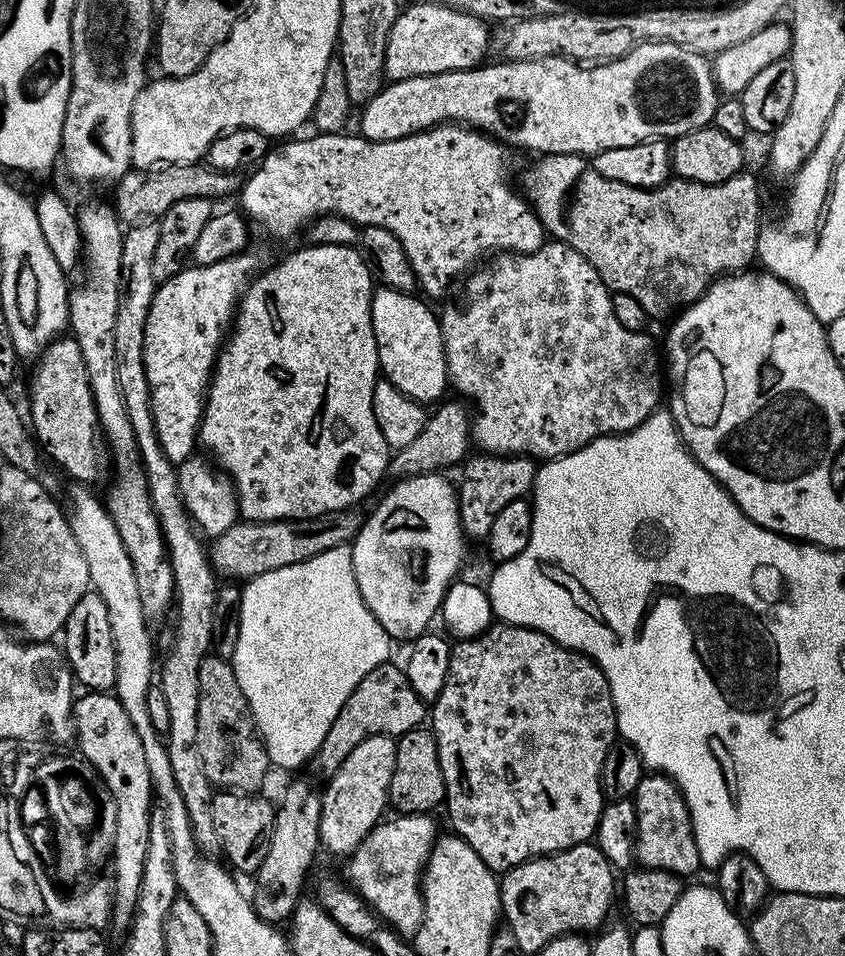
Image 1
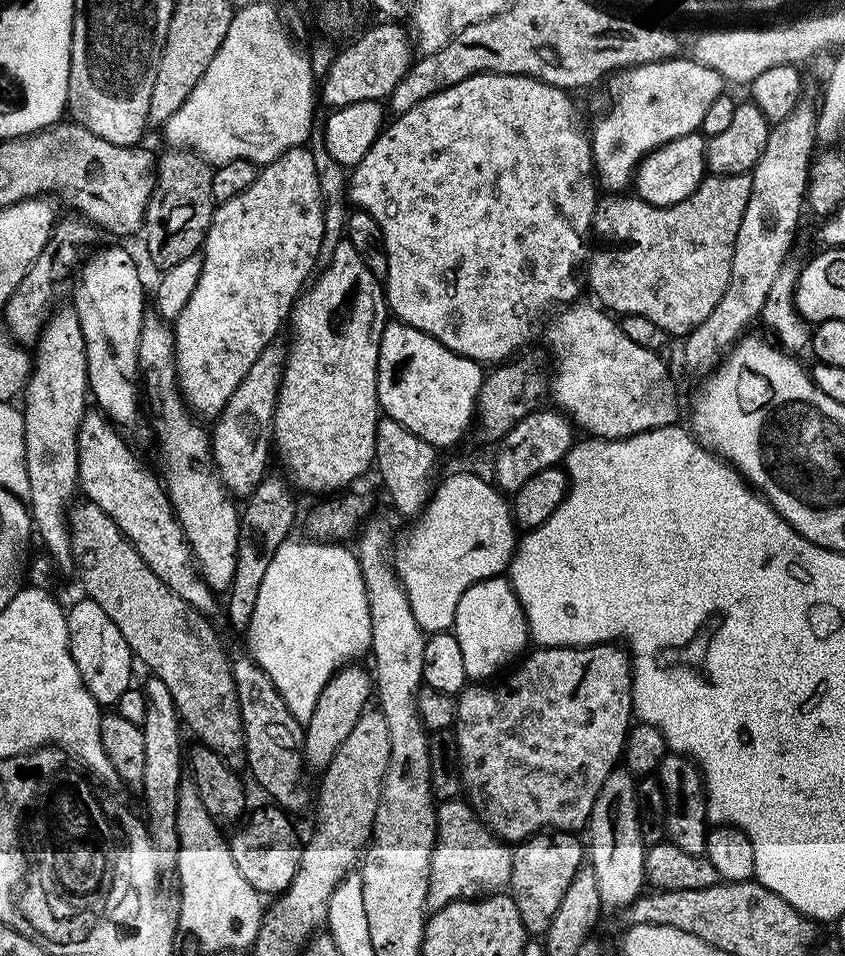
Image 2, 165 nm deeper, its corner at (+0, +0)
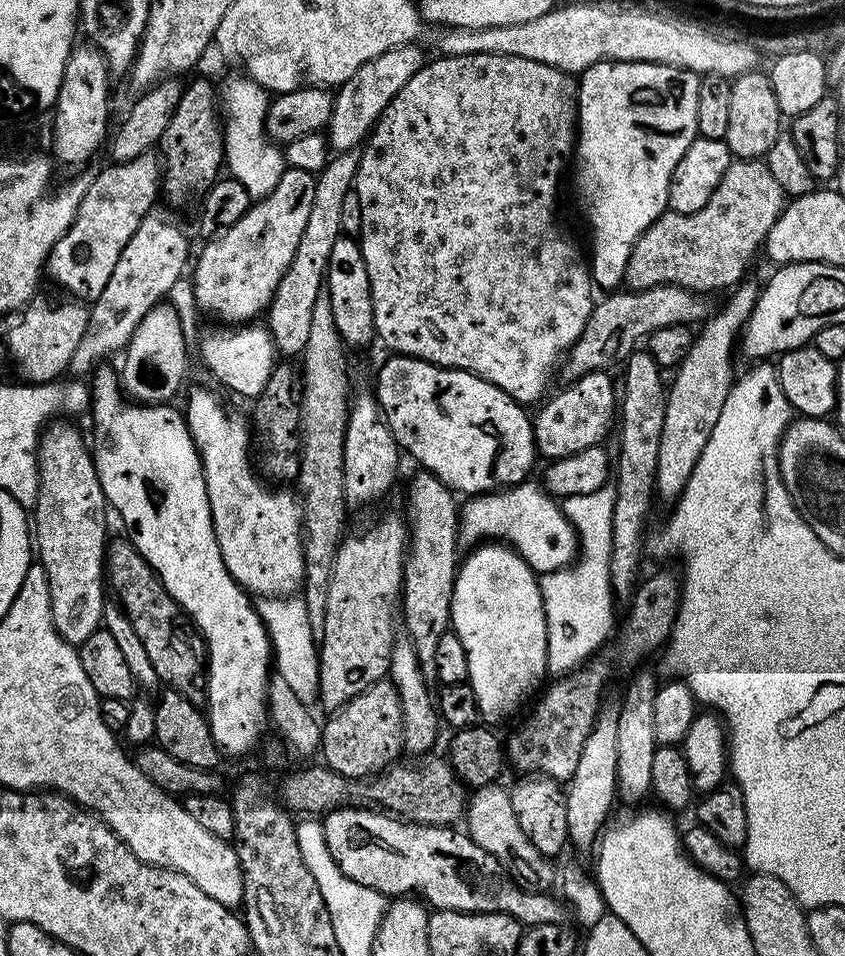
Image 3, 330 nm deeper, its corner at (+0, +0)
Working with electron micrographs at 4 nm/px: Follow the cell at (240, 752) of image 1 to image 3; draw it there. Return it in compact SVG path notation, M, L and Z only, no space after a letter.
M113 539L106 548L104 570L107 587L109 589L117 588L120 591L118 593L120 605L126 610L138 638L142 638L142 646L146 646L146 655L149 656L150 662L154 662L154 670L158 674L161 685L170 687L176 692L181 692L186 698L190 698L190 702L194 704L203 705L206 700L206 672L202 667L201 657L200 660L196 657L195 650L184 641L183 634L176 629L176 612L178 616L176 600L164 589L162 582L156 576L156 571L149 566L146 558L142 558L142 554L133 546L131 539L123 539L116 541Z

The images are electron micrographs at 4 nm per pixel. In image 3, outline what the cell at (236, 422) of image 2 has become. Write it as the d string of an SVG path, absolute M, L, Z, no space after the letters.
M351 148L345 152L336 152L328 161L328 165L316 176L314 186L314 202L310 202L310 218L306 218L306 230L302 230L302 238L298 242L298 250L294 250L294 258L278 282L272 303L266 309L266 327L276 343L277 353L284 358L304 351L309 341L310 321L313 316L314 302L318 292L326 284L328 275L328 259L334 242L338 242L342 226L342 202L346 194L353 191L356 172L359 170L361 149Z

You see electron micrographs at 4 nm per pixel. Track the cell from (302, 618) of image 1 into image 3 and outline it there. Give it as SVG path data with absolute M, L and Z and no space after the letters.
M264 598L259 601L258 611L268 637L272 639L275 671L286 678L286 683L294 690L294 694L298 694L298 698L302 698L304 704L315 705L320 694L320 653L318 645L311 638L303 599Z

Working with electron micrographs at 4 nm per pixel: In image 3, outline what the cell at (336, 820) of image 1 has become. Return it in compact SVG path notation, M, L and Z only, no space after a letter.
M379 680L329 716L332 717L322 724L319 751L324 752L323 763L348 777L349 781L371 778L401 759L404 747L402 706L391 680Z

